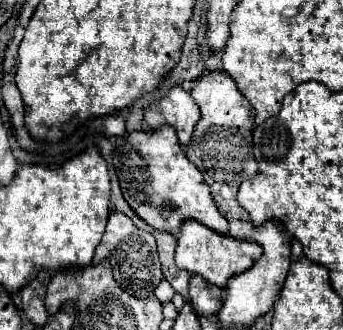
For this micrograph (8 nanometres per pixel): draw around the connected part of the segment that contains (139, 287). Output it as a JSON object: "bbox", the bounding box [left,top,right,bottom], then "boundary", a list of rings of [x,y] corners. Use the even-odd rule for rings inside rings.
{"bbox":[92,212,162,296],"boundary":[[[110,212],[106,232],[102,236],[102,242],[96,248],[92,262],[98,264],[102,260],[110,262],[118,284],[124,290],[128,290],[128,294],[132,294],[132,296],[148,296],[146,292],[154,290],[162,282],[162,268],[160,268],[160,260],[156,254],[154,234],[148,234],[148,232],[136,228],[132,224],[132,220],[128,216],[124,216],[122,212]]]}

